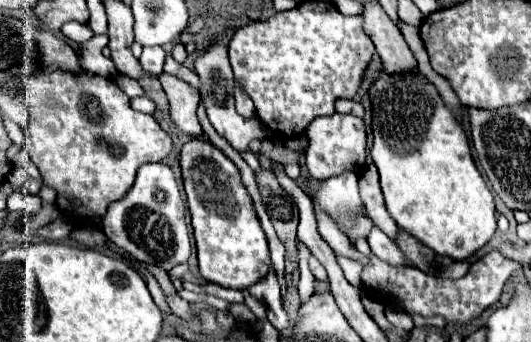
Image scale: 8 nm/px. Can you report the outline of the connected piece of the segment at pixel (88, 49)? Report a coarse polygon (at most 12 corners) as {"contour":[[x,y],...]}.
{"contour":[[92,36],[78,44],[82,70],[116,78],[116,66],[102,54],[108,36]]}

